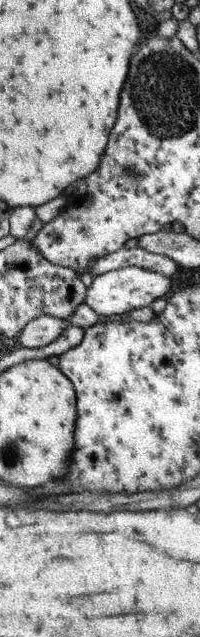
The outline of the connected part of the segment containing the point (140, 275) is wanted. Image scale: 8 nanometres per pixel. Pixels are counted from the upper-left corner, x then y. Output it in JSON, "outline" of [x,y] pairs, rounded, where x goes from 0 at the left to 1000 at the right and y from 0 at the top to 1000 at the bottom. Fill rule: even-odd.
{"outline":[[[625,418],[465,433],[450,451],[430,454],[415,474],[505,498],[615,496],[620,491],[735,482],[760,473],[810,468],[845,451],[855,451],[855,440],[835,433],[685,418]]]}

